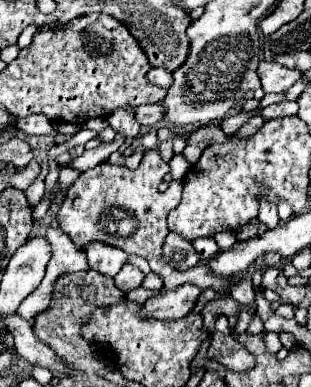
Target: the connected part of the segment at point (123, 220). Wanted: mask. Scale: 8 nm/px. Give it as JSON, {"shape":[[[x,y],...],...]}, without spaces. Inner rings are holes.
{"shape":[[[157,148],[146,150],[142,163],[136,169],[128,169],[122,165],[96,165],[94,169],[84,171],[68,189],[68,195],[60,209],[60,229],[76,243],[78,249],[86,247],[88,241],[102,241],[106,245],[114,245],[124,249],[128,255],[144,257],[150,263],[151,271],[163,279],[163,291],[173,290],[182,283],[191,283],[198,287],[212,287],[212,289],[230,289],[240,277],[232,279],[216,279],[210,277],[204,263],[196,265],[186,271],[172,269],[162,259],[162,243],[168,235],[166,217],[178,205],[183,183],[172,181],[164,193],[158,191],[164,176],[170,167],[160,157]]]}

